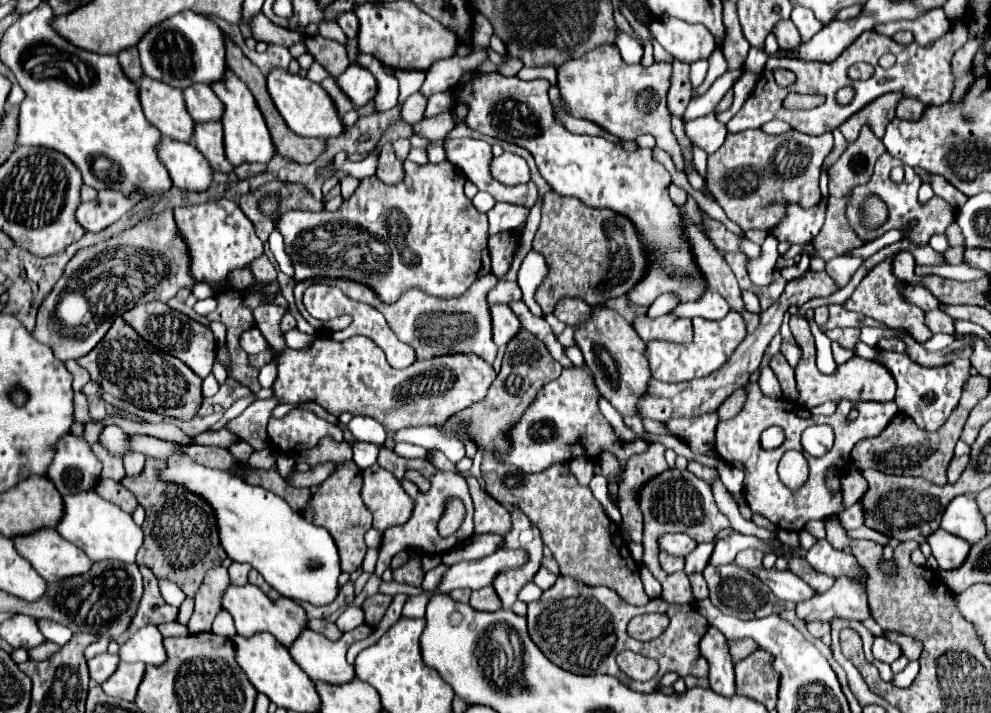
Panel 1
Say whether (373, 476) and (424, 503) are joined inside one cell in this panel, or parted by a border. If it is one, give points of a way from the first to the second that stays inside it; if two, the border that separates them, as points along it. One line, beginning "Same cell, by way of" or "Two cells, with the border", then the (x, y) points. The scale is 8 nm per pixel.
Two cells, with the border (376, 463), (402, 480), (403, 488), (414, 504), (411, 517), (408, 517), (404, 524), (387, 528), (383, 533)

